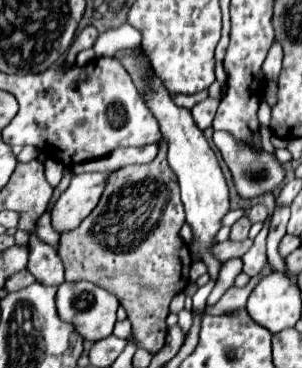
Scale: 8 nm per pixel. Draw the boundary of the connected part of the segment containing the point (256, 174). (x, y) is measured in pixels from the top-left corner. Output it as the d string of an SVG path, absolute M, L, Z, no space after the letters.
M215 132L213 142L229 166L241 198L255 198L265 192L273 192L285 180L281 164L265 150L249 150L247 146L233 142L225 132Z

